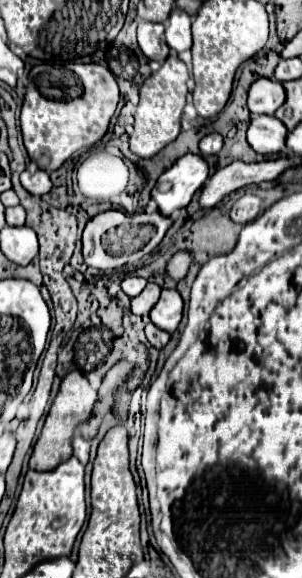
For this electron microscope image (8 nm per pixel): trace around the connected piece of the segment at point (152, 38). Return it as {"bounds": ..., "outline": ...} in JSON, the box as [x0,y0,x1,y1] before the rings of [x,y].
{"bounds":[137,23,169,63],"outline":[[[139,23],[139,29],[137,29],[137,39],[139,39],[139,47],[141,51],[153,59],[153,61],[159,61],[163,63],[169,55],[169,45],[165,43],[165,37],[163,37],[163,23]]]}

